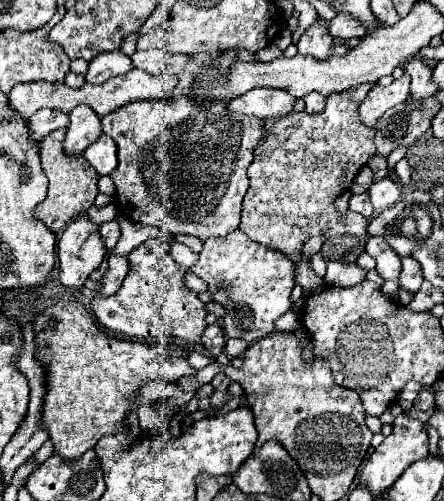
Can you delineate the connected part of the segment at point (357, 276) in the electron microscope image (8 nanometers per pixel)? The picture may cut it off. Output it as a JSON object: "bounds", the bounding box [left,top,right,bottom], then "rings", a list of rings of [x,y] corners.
{"bounds":[325,261,365,285],"rings":[[[327,261],[327,275],[325,281],[327,285],[357,285],[365,279],[365,271],[357,267],[355,263],[343,263],[343,261]]]}

